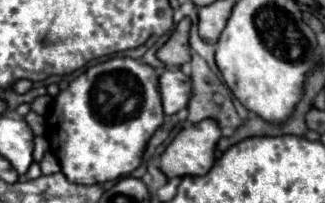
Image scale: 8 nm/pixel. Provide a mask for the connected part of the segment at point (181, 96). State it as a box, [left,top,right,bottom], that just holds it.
[160,69,192,115]

